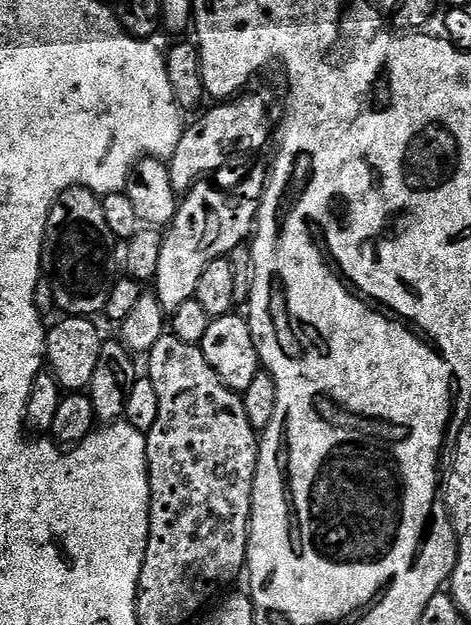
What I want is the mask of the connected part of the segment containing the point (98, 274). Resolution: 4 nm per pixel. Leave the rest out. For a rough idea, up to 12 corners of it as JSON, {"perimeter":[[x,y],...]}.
{"perimeter":[[68,188],[40,255],[64,316],[110,302],[114,244],[104,201]]}

